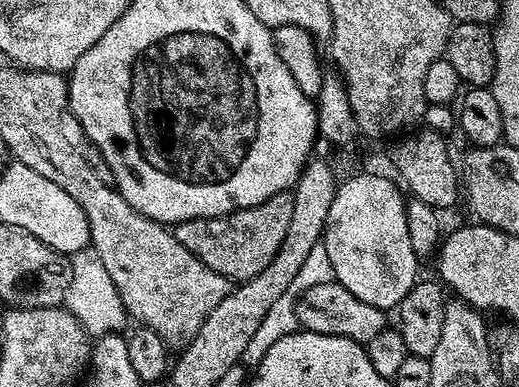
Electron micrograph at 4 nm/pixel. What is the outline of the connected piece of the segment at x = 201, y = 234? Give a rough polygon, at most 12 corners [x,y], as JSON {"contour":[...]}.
{"contour":[[293,192],[188,219],[175,239],[232,283],[272,263]]}

